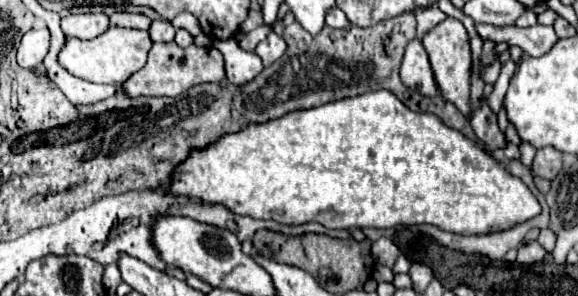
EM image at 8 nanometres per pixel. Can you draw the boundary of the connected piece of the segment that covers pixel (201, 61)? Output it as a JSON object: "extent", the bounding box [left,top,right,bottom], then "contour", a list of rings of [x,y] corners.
{"extent":[122,41,224,97],"contour":[[[174,41],[172,43],[154,43],[146,65],[136,71],[122,87],[126,95],[130,97],[140,97],[140,95],[150,95],[150,97],[176,97],[184,93],[188,87],[194,87],[198,83],[218,83],[222,81],[224,75],[224,57],[216,47],[202,49],[196,45],[190,45],[186,49],[178,47]]]}

